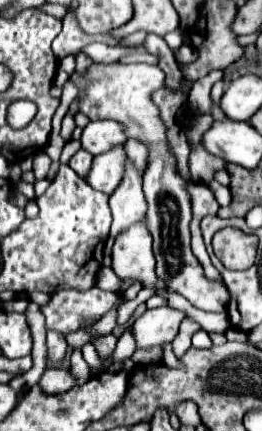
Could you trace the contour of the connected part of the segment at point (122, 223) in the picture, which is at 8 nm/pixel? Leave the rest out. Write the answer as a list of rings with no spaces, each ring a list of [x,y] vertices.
[[[125,160],[125,174],[117,190],[109,196],[109,206],[113,212],[113,224],[111,224],[111,236],[117,236],[123,232],[131,222],[137,222],[143,218],[147,210],[147,202],[143,196],[143,176],[135,168],[133,160]]]

